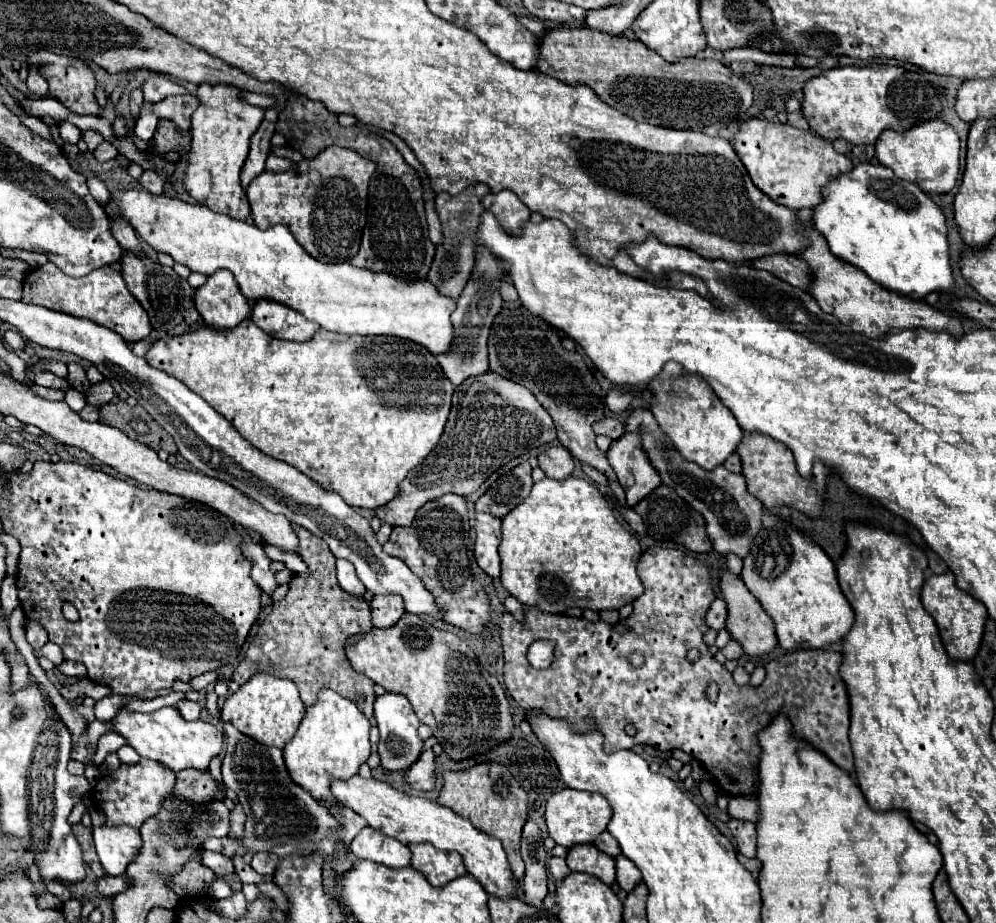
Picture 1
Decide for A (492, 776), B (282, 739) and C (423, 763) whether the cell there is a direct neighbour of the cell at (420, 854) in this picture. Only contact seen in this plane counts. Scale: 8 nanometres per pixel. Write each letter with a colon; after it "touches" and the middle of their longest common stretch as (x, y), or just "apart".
A: apart
B: apart
C: apart

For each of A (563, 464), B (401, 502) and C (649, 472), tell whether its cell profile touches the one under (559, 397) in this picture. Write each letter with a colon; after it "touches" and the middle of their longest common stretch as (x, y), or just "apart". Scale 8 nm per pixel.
A: touches (567, 449)
B: touches (533, 395)
C: touches (611, 466)

